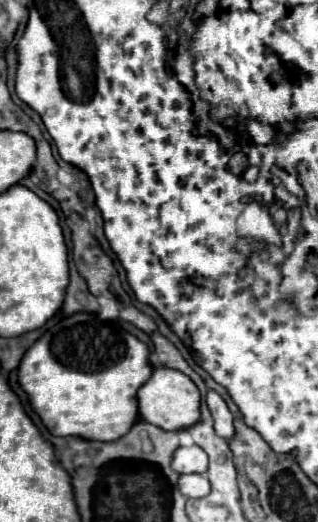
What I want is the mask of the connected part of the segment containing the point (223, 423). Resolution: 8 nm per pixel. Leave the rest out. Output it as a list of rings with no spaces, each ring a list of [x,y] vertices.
[[[209,391],[207,393],[207,407],[213,415],[213,421],[215,421],[213,429],[217,431],[217,435],[221,435],[223,439],[231,439],[231,435],[233,435],[233,415],[227,409],[225,401],[215,391]]]

